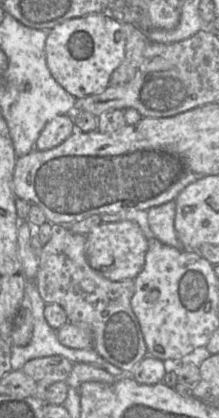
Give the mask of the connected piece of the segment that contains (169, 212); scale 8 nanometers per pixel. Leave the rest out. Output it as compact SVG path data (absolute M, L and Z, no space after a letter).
M174 200L148 209L147 218L149 227L156 239L165 245L181 250L182 243L174 228L175 213Z

